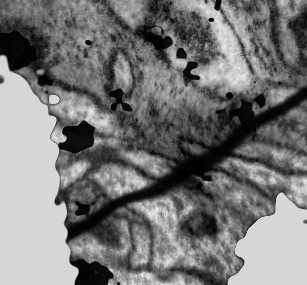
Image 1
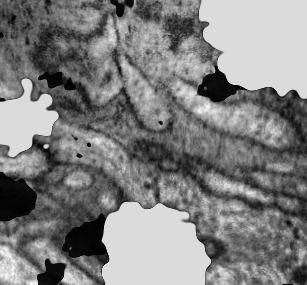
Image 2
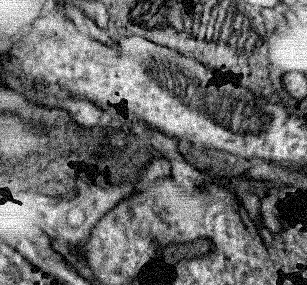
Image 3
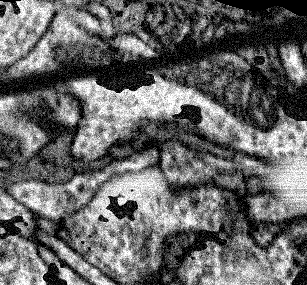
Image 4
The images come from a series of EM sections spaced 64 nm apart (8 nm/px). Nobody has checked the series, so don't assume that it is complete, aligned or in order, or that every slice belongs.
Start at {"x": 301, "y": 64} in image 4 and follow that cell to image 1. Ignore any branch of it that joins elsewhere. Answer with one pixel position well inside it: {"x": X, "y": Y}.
{"x": 194, "y": 30}

